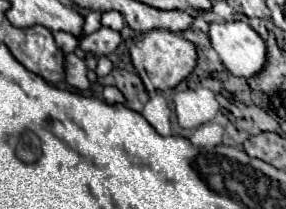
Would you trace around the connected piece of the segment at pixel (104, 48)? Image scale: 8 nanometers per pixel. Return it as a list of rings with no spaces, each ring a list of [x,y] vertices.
[[[101,26],[95,34],[87,34],[83,40],[81,40],[81,48],[85,52],[93,52],[93,54],[99,54],[99,56],[107,56],[111,52],[115,52],[115,48],[121,44],[121,36],[119,32],[107,28],[107,26]]]

